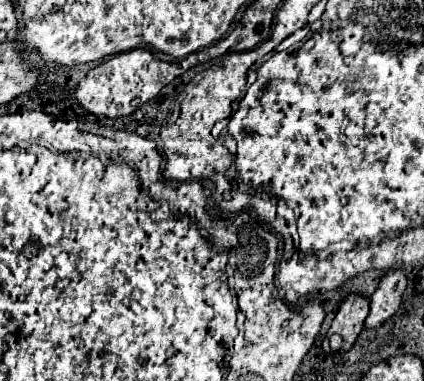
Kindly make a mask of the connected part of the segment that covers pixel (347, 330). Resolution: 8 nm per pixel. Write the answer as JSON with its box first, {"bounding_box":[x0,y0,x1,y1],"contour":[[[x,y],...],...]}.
{"bounding_box":[330,295,368,351],"contour":[[[350,295],[342,301],[338,315],[330,327],[330,333],[338,333],[344,339],[344,351],[348,351],[360,331],[364,329],[364,319],[368,317],[368,299],[360,295]]]}

